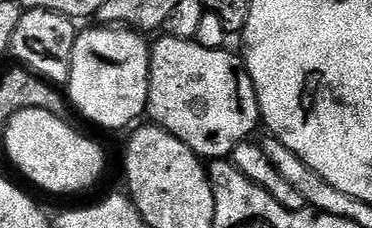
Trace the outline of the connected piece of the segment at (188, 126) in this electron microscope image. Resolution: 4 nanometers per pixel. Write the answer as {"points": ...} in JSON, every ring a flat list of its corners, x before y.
{"points":[[166,36,153,41,150,50,150,103,148,116,157,127,171,132,184,146,188,146,203,161,221,160,229,157,232,149,241,140,251,139,254,131,260,128,258,99,252,78,248,74,243,57,233,56,230,50,205,48,193,39,177,40]]}

